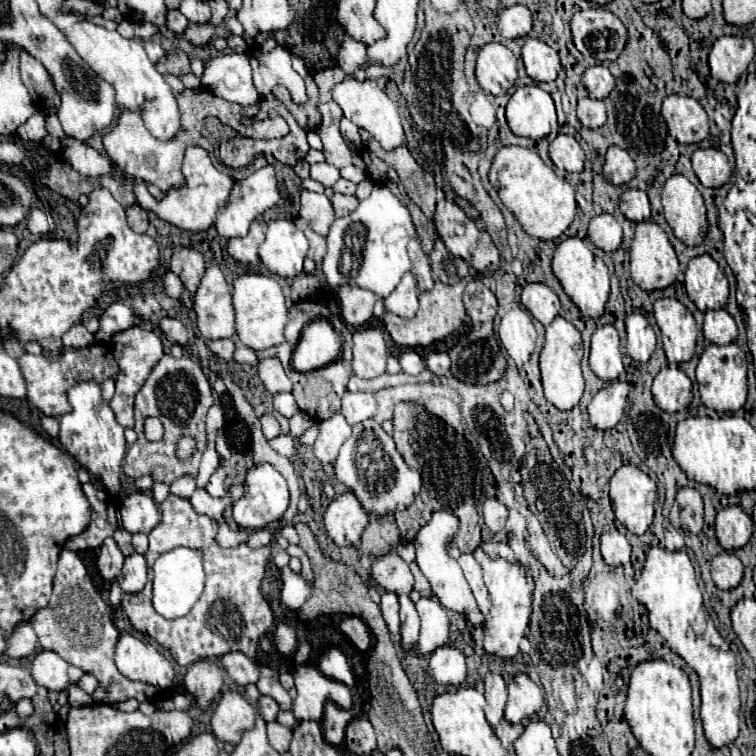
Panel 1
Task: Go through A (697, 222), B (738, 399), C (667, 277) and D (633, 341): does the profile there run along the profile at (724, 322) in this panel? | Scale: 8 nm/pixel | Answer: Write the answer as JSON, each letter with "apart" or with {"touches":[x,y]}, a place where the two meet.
{"A":"apart","B":{"touches":[721,344]},"C":"apart","D":"apart"}

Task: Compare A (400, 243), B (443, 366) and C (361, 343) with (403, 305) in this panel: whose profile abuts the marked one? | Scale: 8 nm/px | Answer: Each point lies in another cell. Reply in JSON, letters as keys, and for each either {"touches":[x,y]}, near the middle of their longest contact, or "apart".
{"A":{"touches":[397,284]},"B":"apart","C":"apart"}

